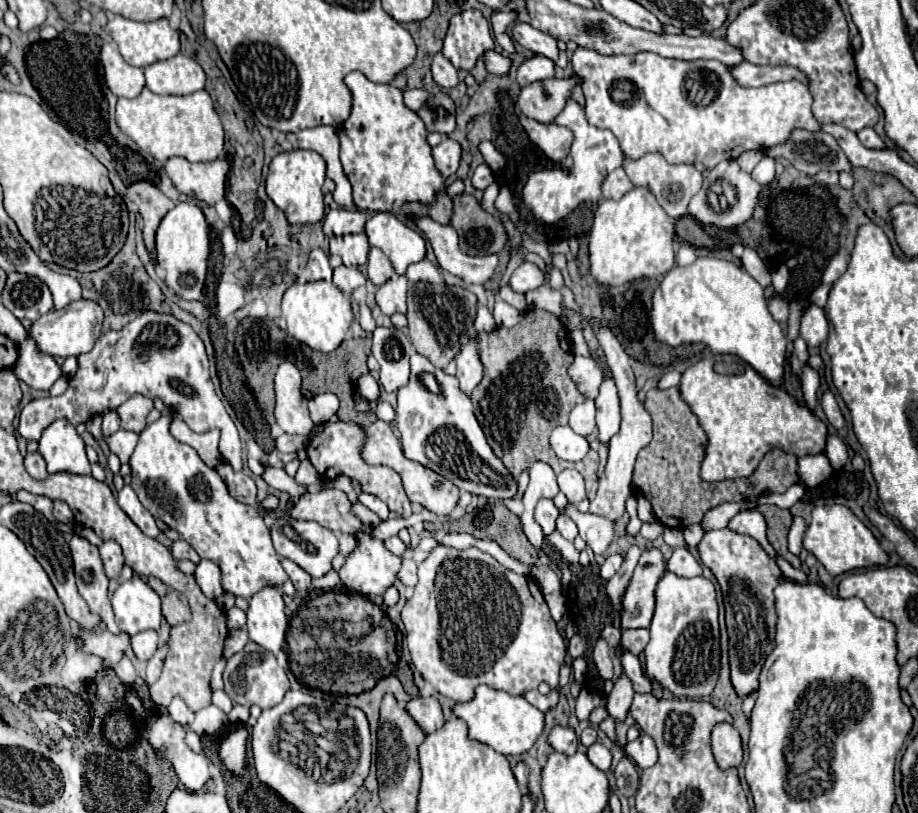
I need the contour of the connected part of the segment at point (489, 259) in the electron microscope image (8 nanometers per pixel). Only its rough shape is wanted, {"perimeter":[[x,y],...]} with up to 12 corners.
{"perimeter":[[428,216],[412,220],[428,236],[438,264],[468,284],[484,284],[496,254],[462,254],[456,230]]}

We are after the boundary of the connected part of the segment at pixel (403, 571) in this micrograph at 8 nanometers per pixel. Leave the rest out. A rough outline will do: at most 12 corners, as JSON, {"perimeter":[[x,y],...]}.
{"perimeter":[[402,560],[398,578],[404,586],[416,586],[418,580],[414,560]]}

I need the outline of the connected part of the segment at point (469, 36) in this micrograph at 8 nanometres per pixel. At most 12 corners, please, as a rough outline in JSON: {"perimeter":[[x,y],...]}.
{"perimeter":[[480,10],[450,20],[442,54],[470,72],[494,48]]}

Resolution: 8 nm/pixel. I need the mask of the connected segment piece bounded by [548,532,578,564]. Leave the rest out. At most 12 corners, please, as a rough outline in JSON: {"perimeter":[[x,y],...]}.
{"perimeter":[[558,532],[548,536],[552,546],[570,564],[578,562],[578,550]]}

